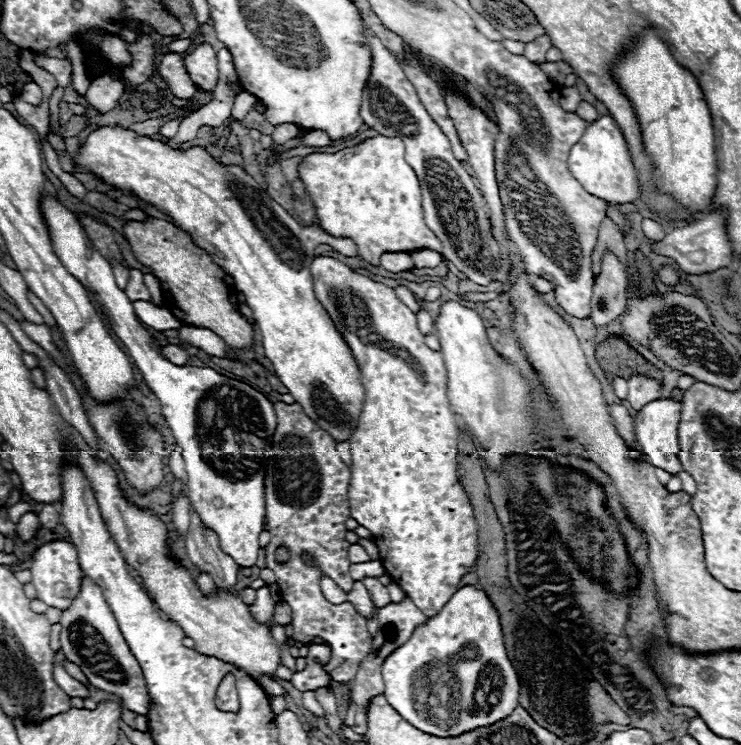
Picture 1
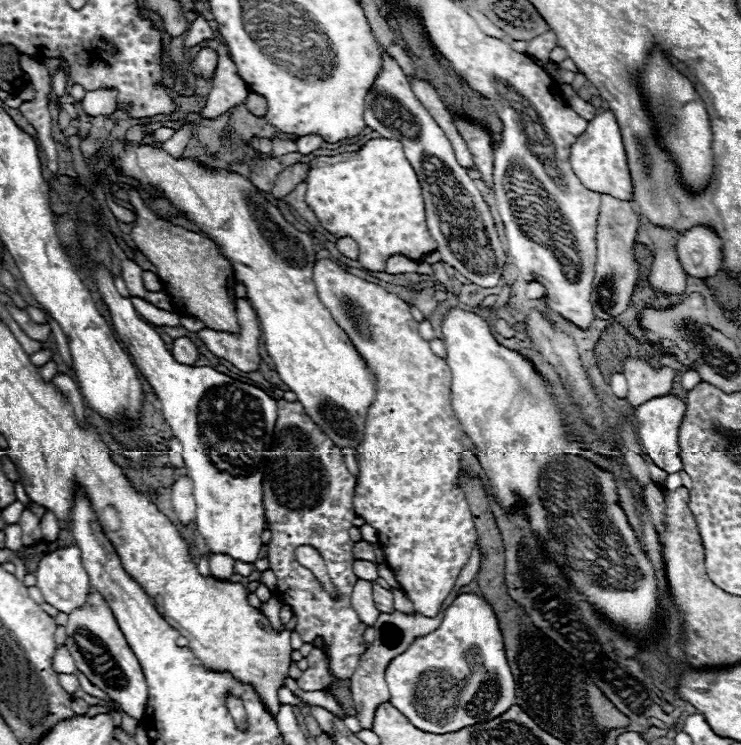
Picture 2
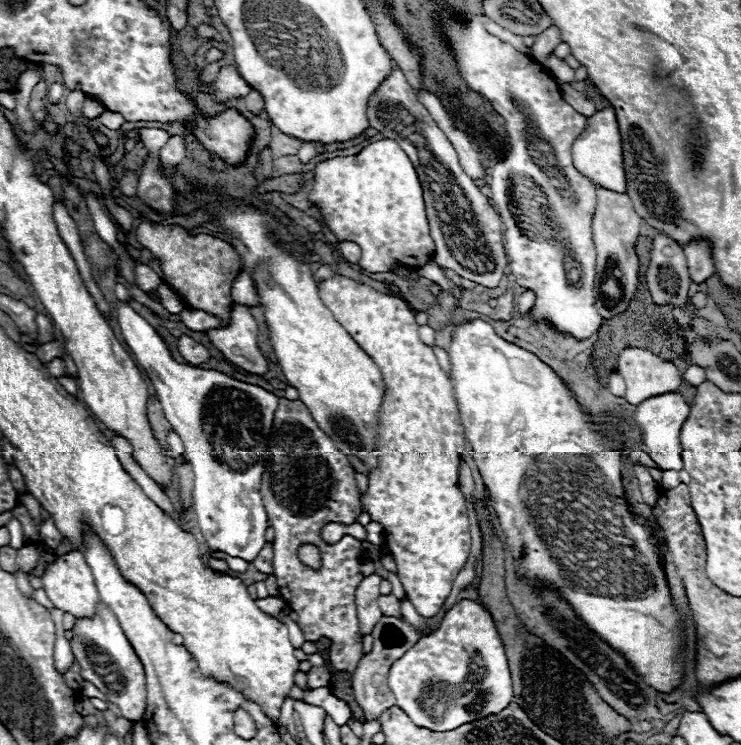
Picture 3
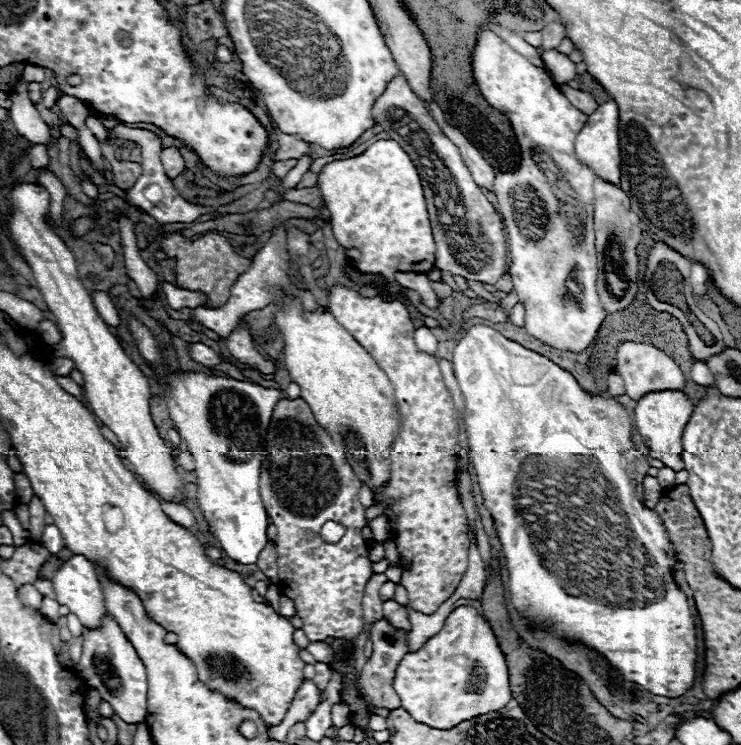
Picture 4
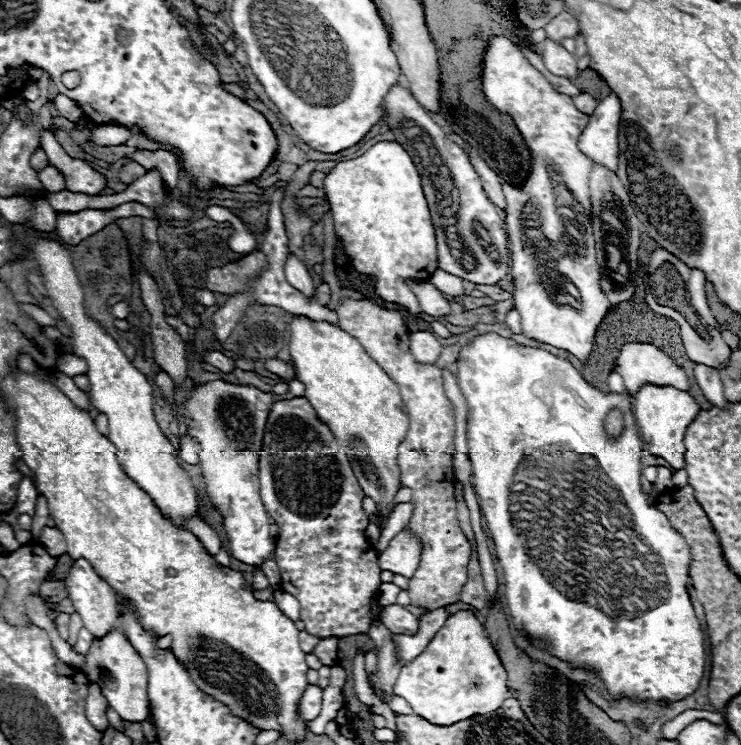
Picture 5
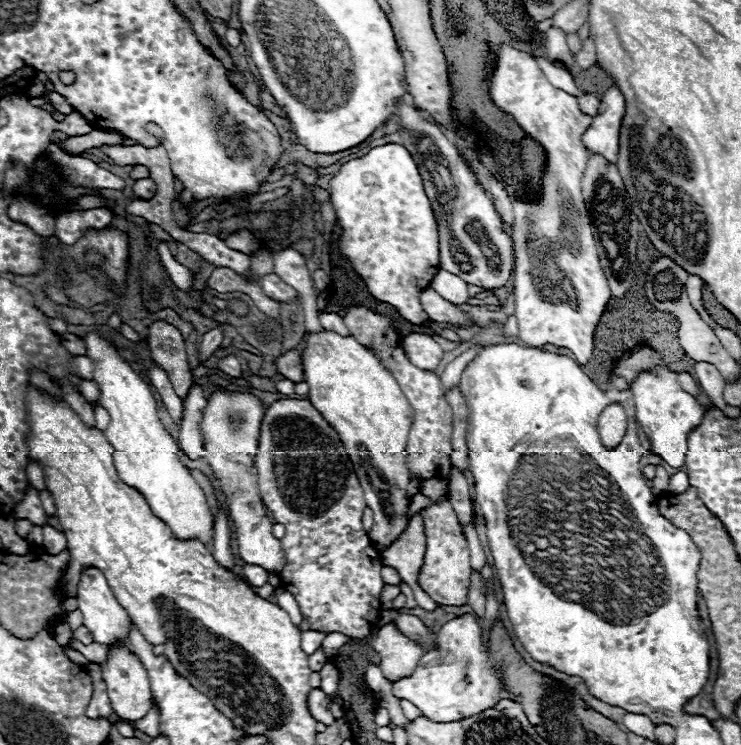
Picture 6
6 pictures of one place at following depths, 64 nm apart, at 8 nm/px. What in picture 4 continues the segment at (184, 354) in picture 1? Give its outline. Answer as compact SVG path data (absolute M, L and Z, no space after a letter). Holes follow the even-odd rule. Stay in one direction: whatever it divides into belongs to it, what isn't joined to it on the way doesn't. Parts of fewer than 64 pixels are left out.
M190 342L190 344L188 344L188 350L190 350L192 360L194 360L194 362L198 362L198 364L214 366L214 364L218 364L218 362L220 362L220 356L218 356L212 348L208 348L208 346L200 344L200 342Z

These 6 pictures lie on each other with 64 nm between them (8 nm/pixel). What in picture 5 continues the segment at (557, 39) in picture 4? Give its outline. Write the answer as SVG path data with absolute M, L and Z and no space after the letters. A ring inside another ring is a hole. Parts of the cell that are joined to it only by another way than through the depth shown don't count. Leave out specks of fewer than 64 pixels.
M562 12L558 14L550 24L546 24L546 38L554 40L554 42L560 42L564 38L574 38L576 32L578 32L578 22L572 14L568 12Z

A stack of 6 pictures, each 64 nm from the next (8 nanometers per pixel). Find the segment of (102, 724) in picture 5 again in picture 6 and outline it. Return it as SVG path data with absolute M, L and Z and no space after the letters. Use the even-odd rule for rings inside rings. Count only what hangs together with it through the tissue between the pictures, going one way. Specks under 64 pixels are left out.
M90 664L88 666L88 672L92 676L92 686L94 686L94 694L90 698L90 704L86 708L86 716L88 718L108 718L112 714L112 708L110 708L110 700L108 700L108 694L106 694L106 686L102 682L102 674L100 674L100 668L96 664Z

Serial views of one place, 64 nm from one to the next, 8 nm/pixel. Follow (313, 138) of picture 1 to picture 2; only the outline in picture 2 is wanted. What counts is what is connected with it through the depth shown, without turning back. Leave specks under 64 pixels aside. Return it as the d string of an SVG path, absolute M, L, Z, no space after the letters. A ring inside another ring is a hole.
M310 134L310 136L302 136L302 138L298 138L296 144L298 144L298 152L308 154L308 152L320 148L320 146L324 144L324 140L322 140L320 136L316 136L316 134Z

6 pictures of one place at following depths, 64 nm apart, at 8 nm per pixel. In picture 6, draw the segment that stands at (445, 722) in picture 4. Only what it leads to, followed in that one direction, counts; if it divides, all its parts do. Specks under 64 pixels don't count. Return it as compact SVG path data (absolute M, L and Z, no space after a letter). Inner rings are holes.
M462 614L446 622L434 638L436 646L426 650L412 676L392 684L394 696L412 702L432 722L456 722L494 708L502 700L504 684L490 664L482 628L474 614Z

